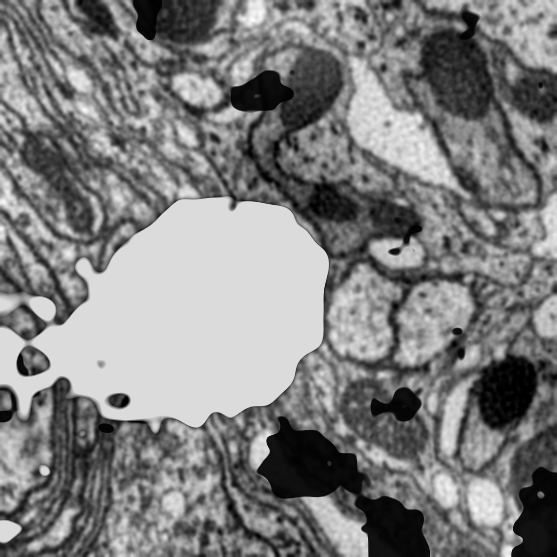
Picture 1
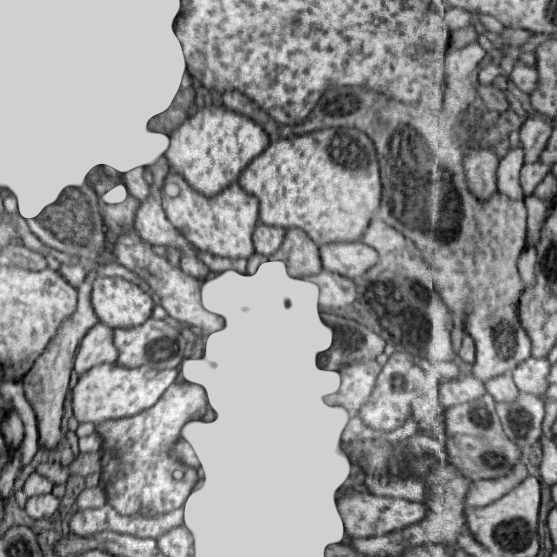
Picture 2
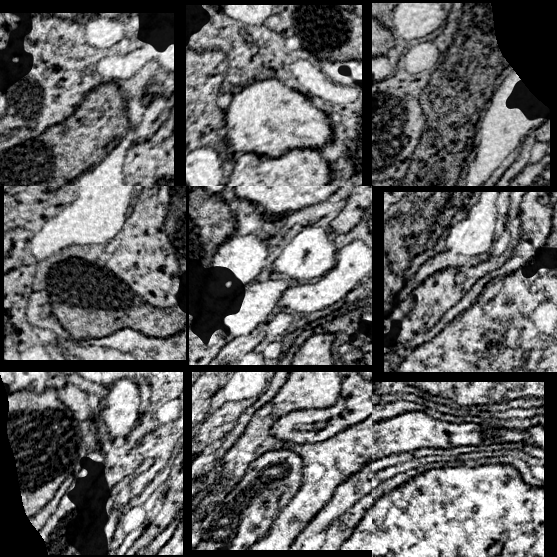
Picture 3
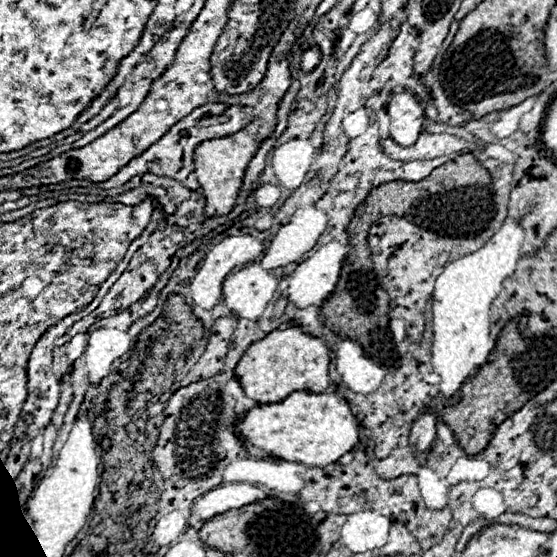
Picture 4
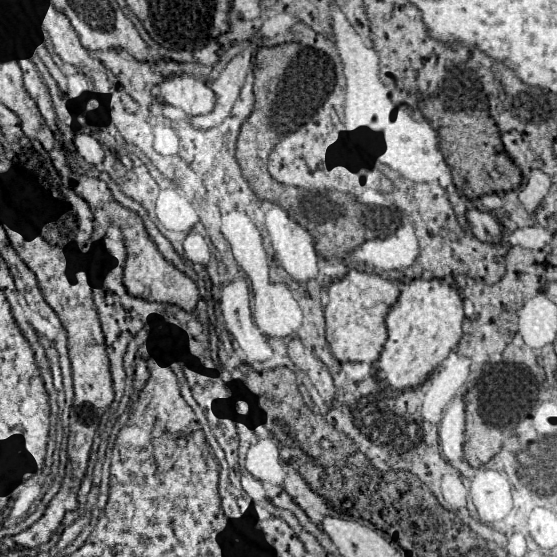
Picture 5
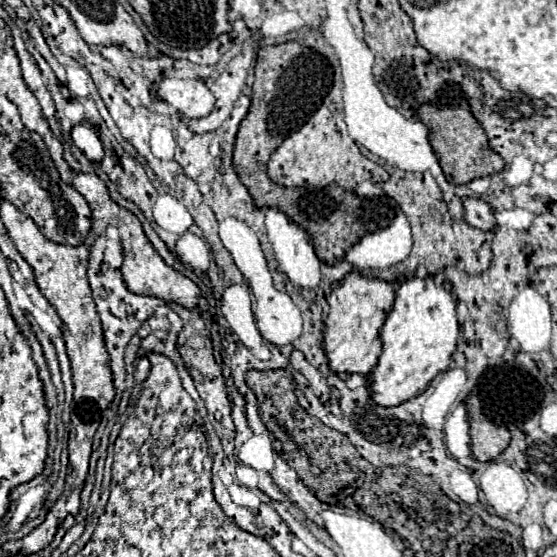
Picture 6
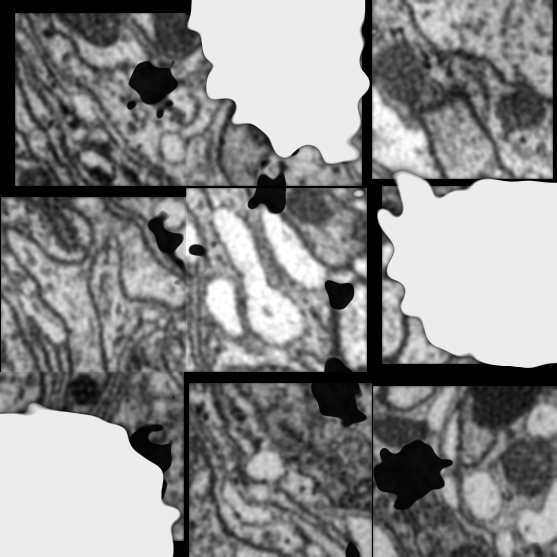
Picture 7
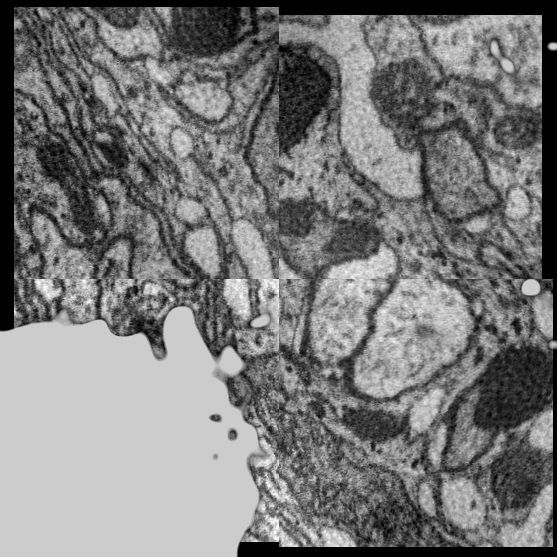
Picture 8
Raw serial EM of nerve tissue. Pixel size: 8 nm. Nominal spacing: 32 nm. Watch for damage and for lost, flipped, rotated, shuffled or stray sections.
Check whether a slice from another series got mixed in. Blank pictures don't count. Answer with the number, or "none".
2

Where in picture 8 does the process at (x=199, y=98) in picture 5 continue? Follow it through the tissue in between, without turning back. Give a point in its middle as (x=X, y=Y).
(x=205, y=98)

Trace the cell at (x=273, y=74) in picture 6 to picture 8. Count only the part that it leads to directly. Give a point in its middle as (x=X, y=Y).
(x=283, y=94)

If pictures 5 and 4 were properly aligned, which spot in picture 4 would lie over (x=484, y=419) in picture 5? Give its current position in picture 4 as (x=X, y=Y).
(x=249, y=522)

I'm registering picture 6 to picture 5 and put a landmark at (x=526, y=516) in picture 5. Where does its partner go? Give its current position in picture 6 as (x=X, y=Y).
(x=542, y=508)

